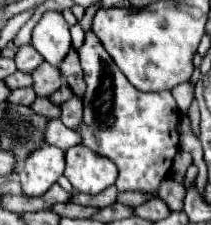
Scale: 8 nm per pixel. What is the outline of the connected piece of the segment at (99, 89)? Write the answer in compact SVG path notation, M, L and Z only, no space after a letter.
M93 32L85 34L79 58L87 84L83 96L83 120L77 126L81 144L115 162L119 168L117 188L121 192L149 192L151 196L157 196L159 184L171 172L173 158L179 152L179 110L173 94L139 92L133 88Z

